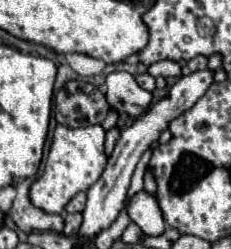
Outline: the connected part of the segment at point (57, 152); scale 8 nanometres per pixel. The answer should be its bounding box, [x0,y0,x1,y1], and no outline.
[31,125,107,213]

